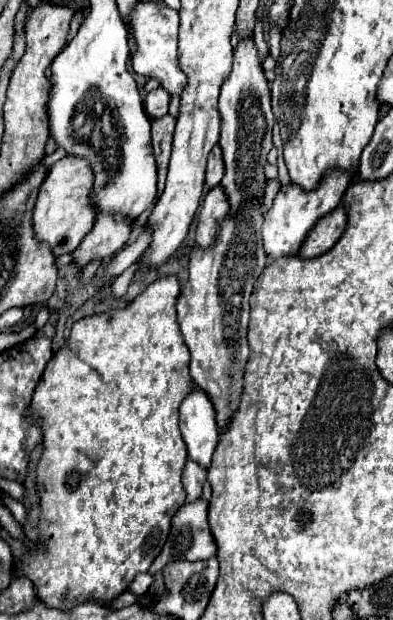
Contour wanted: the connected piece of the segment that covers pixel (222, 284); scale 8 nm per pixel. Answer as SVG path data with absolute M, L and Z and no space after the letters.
M244 208L236 216L228 216L224 222L216 244L202 252L200 248L194 248L190 254L190 278L182 288L182 294L178 298L176 310L178 310L178 324L180 332L184 336L184 342L190 350L190 376L196 382L198 388L202 388L214 408L216 408L216 420L220 430L226 428L230 416L234 414L234 408L238 408L238 398L242 392L242 366L248 358L248 342L246 342L246 328L248 328L248 298L254 290L254 282L262 274L262 270L268 264L266 252L262 250L262 208Z

